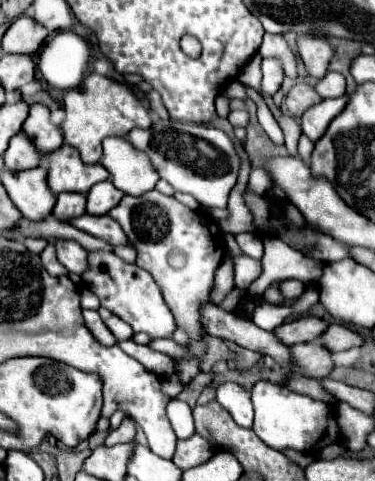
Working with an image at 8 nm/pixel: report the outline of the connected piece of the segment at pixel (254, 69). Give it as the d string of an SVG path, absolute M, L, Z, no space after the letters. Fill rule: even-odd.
M257 53L242 68L238 80L259 92L262 80L261 71L262 57Z

